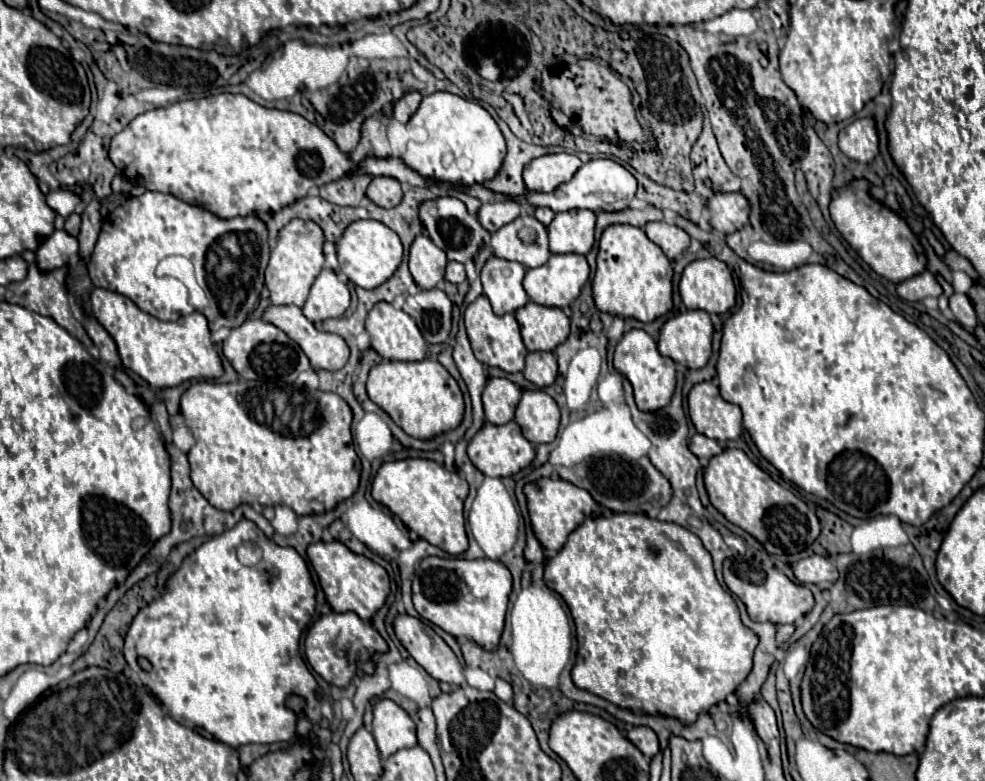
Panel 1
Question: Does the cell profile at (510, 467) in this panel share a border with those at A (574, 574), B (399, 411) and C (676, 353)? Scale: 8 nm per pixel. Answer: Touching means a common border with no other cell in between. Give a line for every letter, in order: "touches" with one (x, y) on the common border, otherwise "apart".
A: apart
B: apart
C: apart

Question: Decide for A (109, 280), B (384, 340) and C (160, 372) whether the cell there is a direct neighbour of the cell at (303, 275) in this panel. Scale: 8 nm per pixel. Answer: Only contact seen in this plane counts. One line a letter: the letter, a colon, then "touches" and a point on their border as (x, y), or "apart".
A: touches (266, 267)
B: apart
C: apart

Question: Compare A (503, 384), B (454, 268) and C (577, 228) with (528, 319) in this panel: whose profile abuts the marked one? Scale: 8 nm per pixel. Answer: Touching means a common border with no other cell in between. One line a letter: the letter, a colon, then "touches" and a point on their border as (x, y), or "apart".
A: apart
B: apart
C: apart

